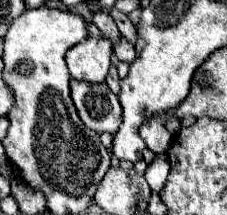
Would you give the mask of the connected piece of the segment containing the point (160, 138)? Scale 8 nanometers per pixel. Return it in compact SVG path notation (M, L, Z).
M145 118L139 130L139 136L145 140L145 144L155 152L155 154L165 154L167 148L171 146L171 134L165 130L159 118Z

